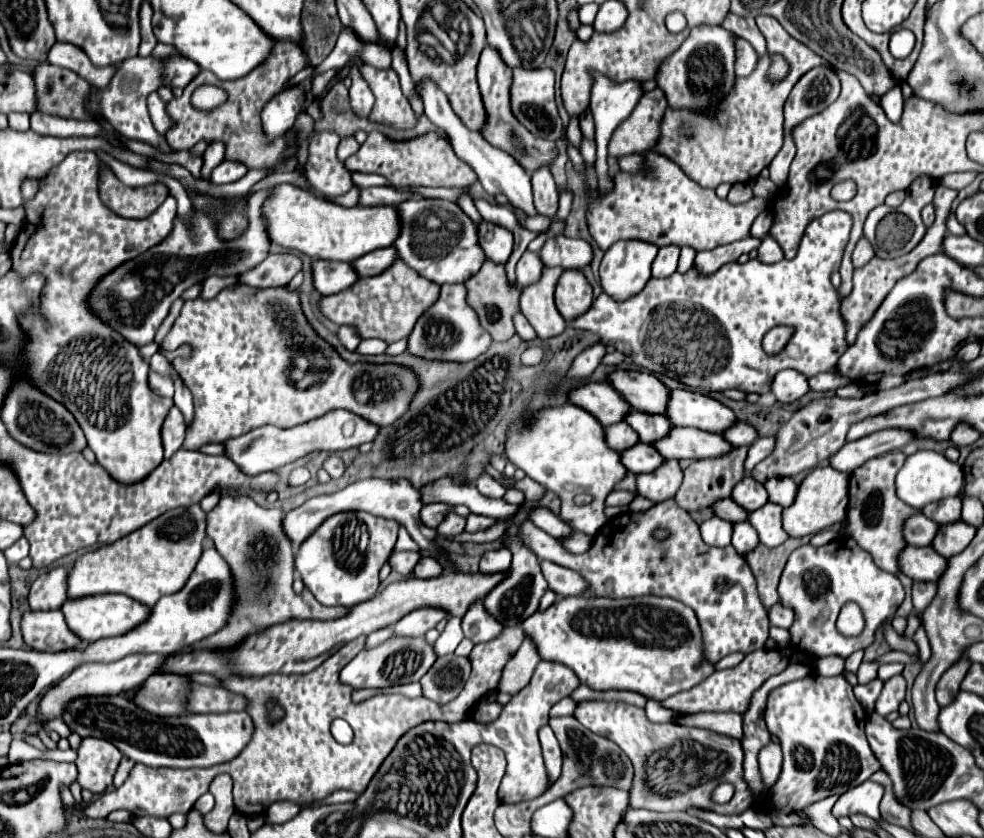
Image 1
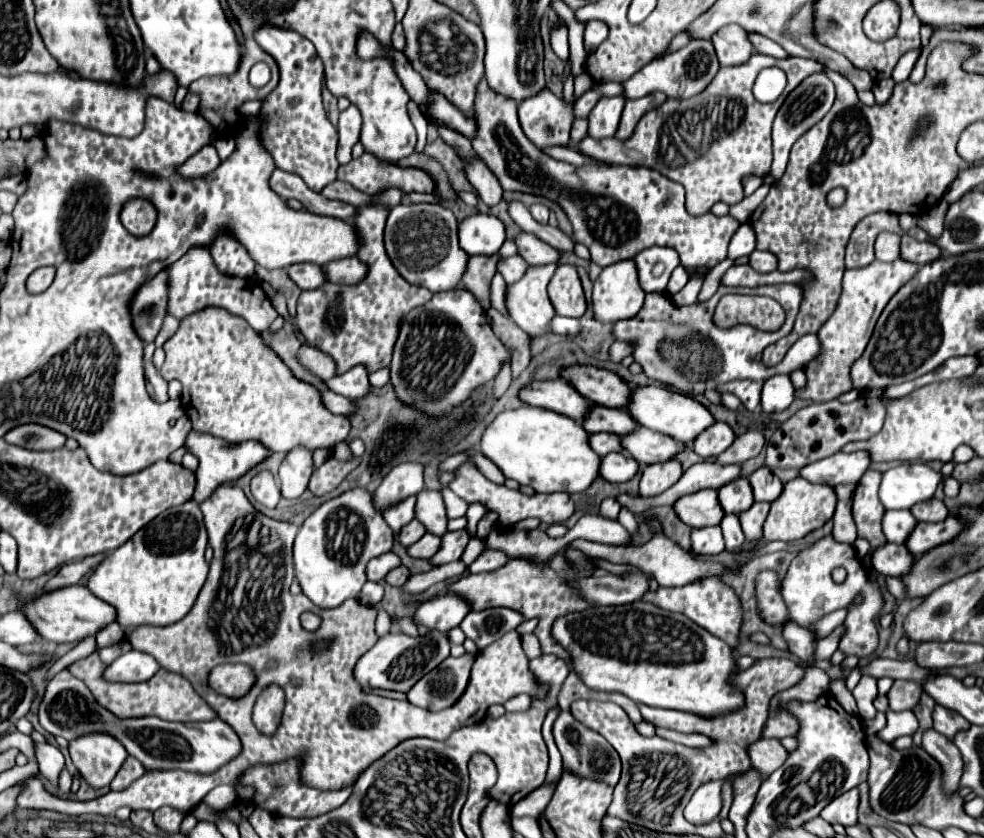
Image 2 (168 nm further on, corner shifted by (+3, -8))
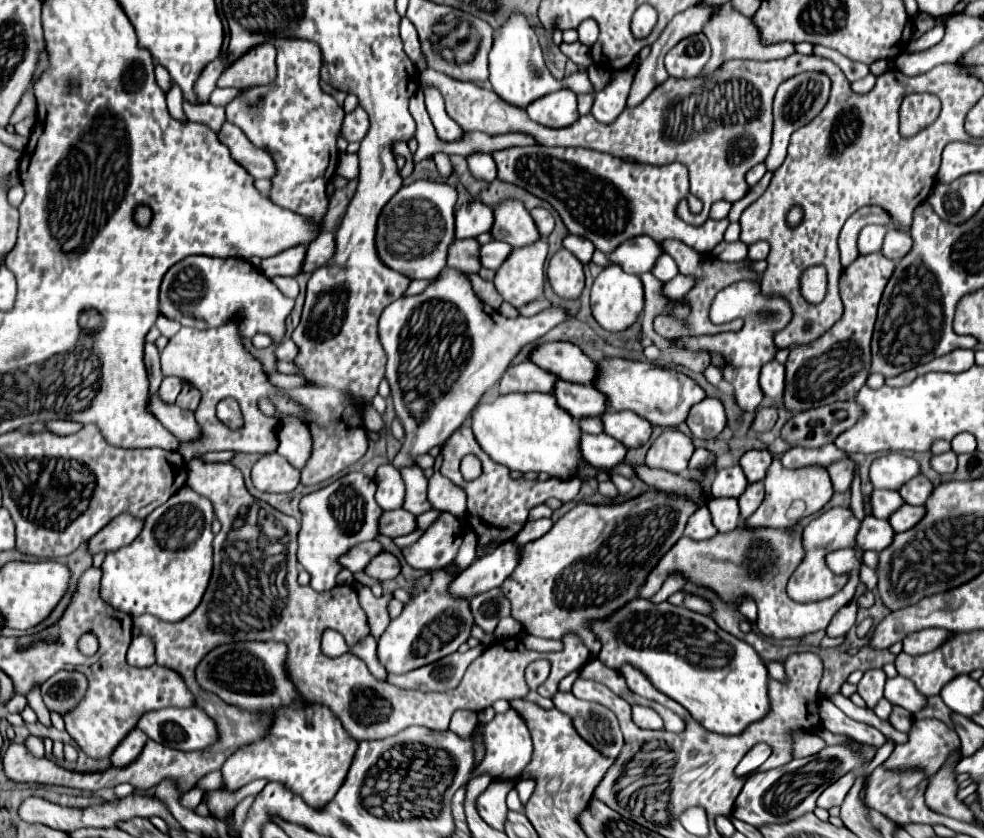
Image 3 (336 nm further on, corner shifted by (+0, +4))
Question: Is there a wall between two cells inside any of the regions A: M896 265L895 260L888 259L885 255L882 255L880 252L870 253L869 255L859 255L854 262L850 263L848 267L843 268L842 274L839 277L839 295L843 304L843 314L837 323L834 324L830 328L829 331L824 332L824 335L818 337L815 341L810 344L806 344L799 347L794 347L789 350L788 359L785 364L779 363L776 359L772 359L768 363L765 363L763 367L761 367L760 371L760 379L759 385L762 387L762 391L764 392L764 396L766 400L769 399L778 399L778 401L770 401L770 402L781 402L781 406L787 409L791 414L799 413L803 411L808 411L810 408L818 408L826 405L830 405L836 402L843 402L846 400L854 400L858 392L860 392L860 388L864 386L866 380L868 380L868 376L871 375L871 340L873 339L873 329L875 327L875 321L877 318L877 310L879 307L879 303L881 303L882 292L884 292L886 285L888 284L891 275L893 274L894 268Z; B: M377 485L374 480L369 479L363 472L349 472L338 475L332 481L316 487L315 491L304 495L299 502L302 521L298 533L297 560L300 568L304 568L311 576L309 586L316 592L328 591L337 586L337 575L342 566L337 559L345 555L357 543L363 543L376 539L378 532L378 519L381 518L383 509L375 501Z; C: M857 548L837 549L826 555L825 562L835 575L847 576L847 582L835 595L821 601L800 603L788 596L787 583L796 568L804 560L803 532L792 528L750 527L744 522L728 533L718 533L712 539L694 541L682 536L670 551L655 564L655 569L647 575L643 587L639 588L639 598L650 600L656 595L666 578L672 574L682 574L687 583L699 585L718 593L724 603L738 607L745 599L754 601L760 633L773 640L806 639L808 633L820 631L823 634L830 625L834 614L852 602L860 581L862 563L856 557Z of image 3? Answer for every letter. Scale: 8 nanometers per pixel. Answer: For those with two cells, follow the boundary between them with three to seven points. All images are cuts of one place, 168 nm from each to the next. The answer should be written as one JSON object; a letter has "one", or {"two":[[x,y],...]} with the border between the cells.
{"A":{"two":[[785,364],[784,383],[781,401]]},"B":"one","C":"one"}

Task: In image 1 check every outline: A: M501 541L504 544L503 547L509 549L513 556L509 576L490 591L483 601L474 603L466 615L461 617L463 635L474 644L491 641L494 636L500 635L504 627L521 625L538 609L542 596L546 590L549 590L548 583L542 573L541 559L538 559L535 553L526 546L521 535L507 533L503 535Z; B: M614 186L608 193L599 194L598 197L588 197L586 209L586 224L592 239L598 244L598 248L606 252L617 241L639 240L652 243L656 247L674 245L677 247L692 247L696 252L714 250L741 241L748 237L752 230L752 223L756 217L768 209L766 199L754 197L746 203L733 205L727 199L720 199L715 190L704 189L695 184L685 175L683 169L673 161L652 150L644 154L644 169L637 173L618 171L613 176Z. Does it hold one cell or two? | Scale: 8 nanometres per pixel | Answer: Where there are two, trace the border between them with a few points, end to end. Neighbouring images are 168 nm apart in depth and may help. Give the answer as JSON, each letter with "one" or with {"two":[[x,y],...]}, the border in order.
{"A":{"two":[[482,601],[482,606],[485,610],[504,626]]},"B":"one"}

